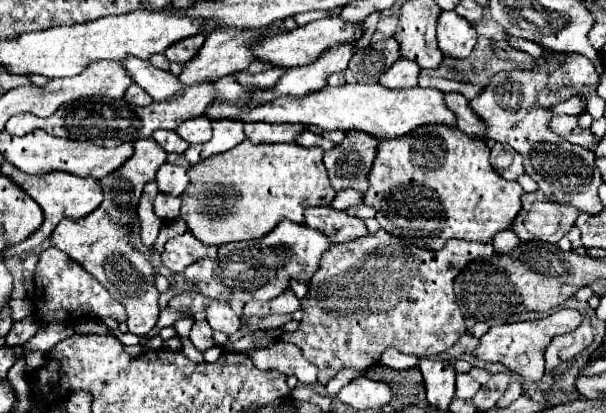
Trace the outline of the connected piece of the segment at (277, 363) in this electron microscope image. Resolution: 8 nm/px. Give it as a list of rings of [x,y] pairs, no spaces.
[[[277,340],[269,348],[251,350],[249,356],[259,370],[279,370],[285,376],[293,374],[303,384],[317,382],[317,366],[305,360],[301,350],[295,344]]]

